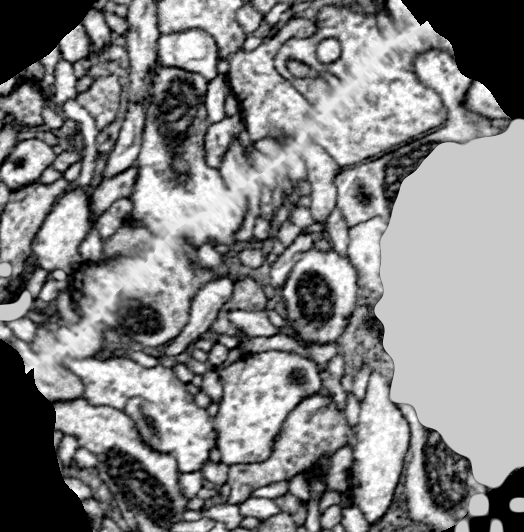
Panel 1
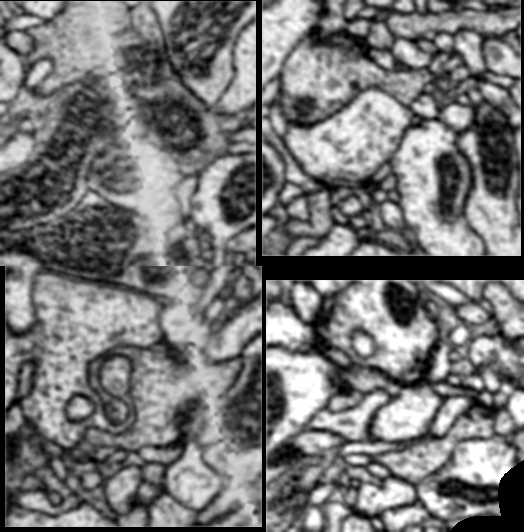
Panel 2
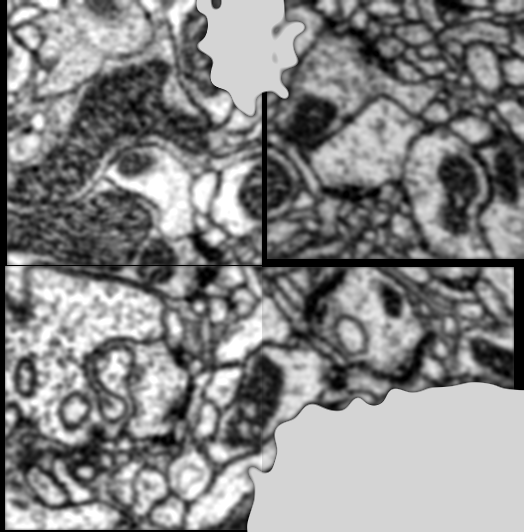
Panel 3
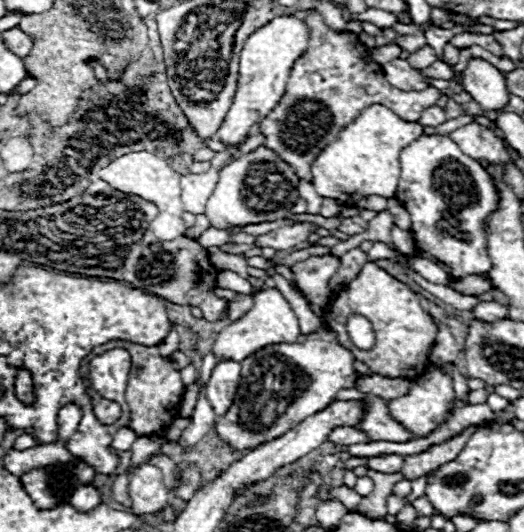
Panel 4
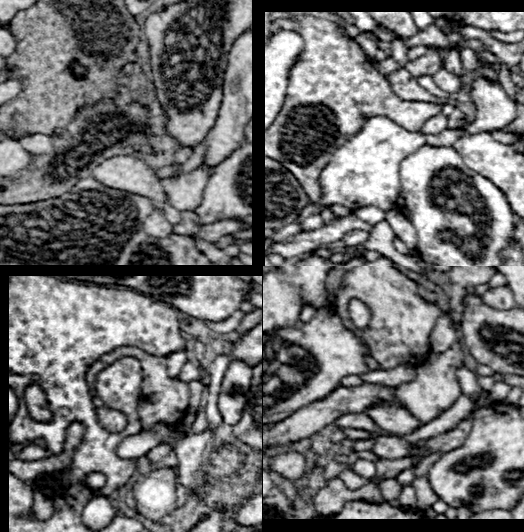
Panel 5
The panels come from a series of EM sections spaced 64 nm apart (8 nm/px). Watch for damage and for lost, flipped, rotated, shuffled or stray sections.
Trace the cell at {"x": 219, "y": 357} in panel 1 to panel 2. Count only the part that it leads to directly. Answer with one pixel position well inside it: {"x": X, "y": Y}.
{"x": 352, "y": 207}

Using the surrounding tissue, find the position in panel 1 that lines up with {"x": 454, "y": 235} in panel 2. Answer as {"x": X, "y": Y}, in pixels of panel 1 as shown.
{"x": 116, "y": 390}

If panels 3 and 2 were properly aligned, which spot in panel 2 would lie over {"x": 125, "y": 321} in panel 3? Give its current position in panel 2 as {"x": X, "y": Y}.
{"x": 128, "y": 326}

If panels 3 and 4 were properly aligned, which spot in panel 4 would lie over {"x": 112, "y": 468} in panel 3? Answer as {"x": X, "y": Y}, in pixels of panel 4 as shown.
{"x": 108, "y": 471}

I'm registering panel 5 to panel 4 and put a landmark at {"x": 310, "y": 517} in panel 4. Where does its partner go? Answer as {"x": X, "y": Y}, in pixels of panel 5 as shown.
{"x": 310, "y": 503}

